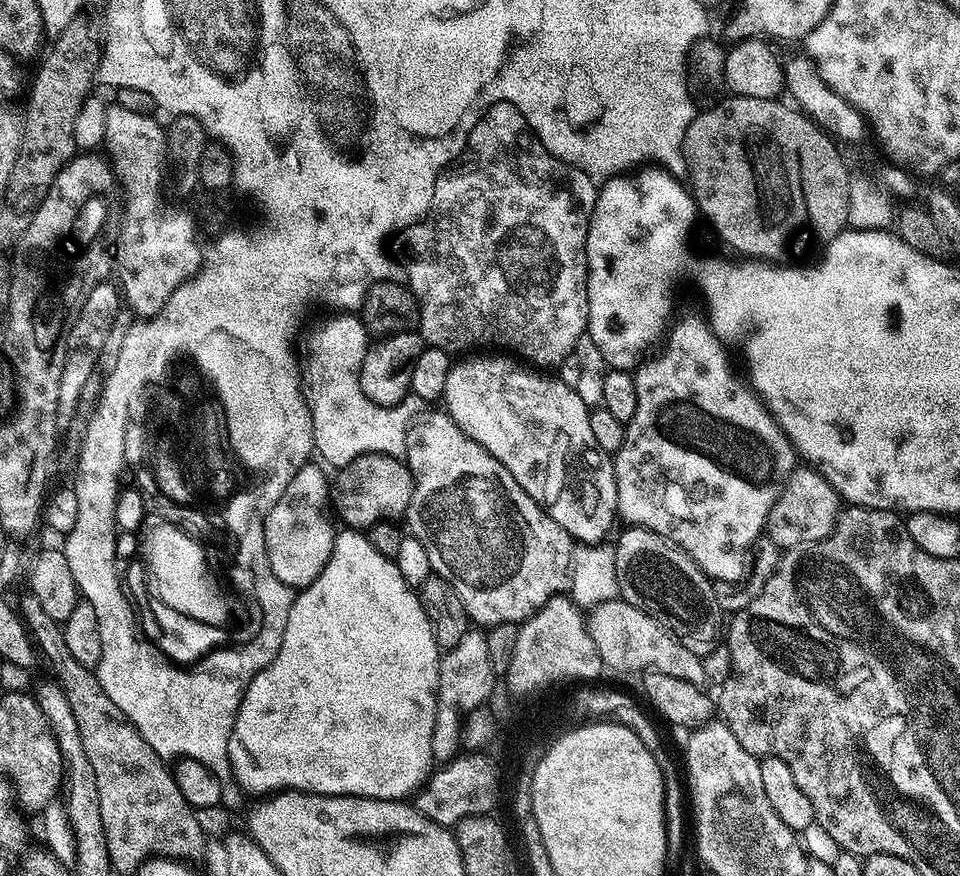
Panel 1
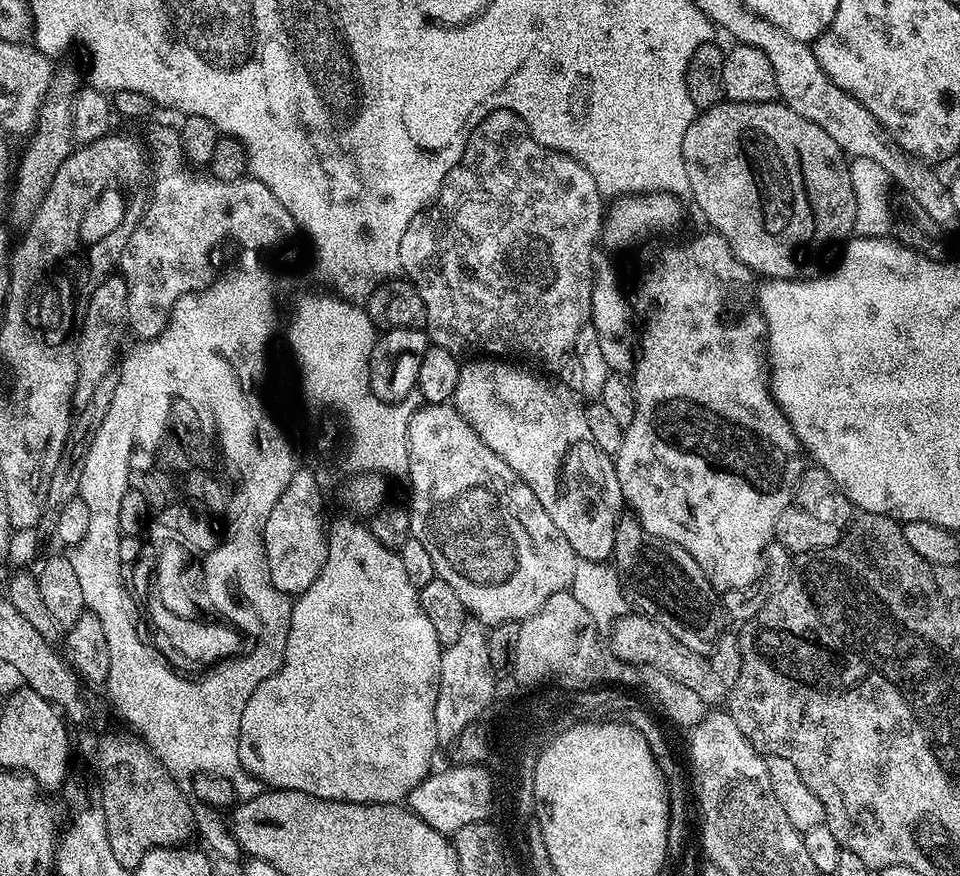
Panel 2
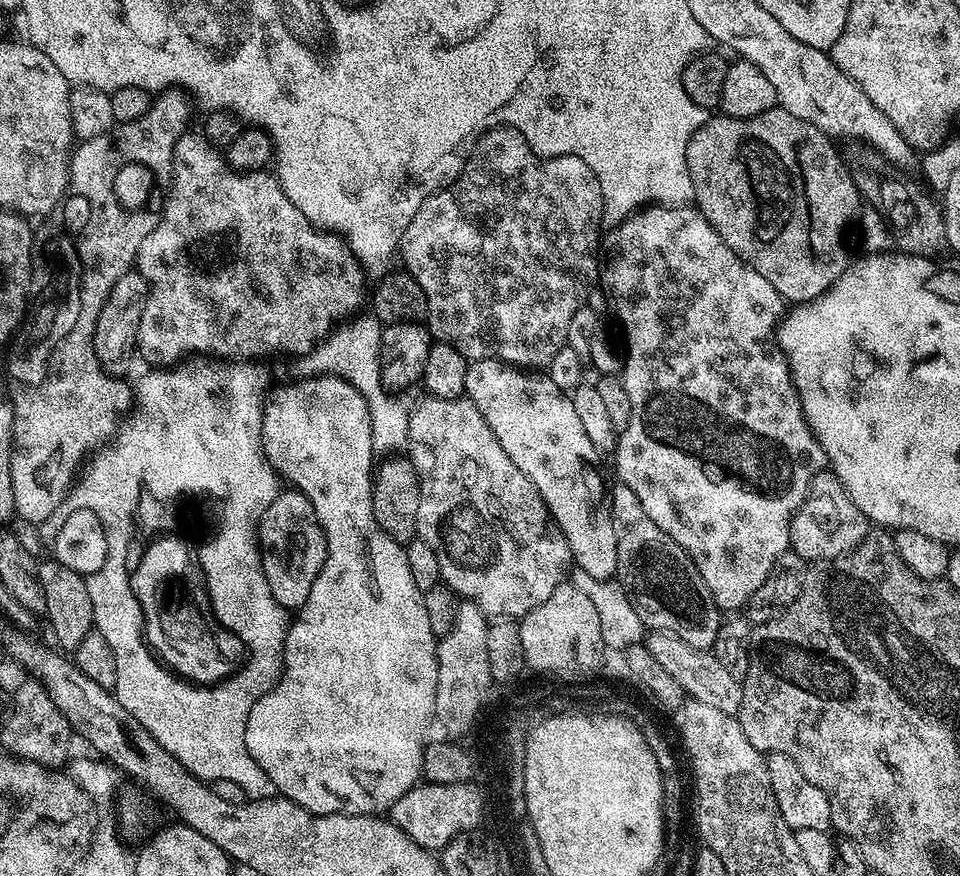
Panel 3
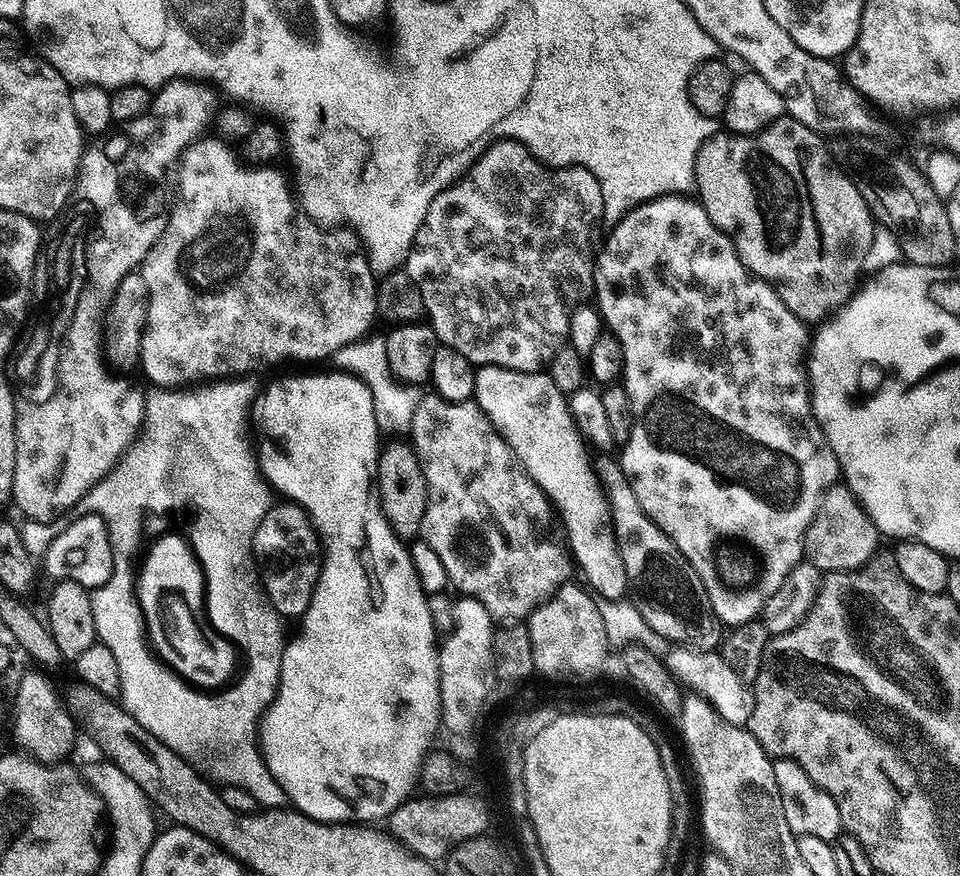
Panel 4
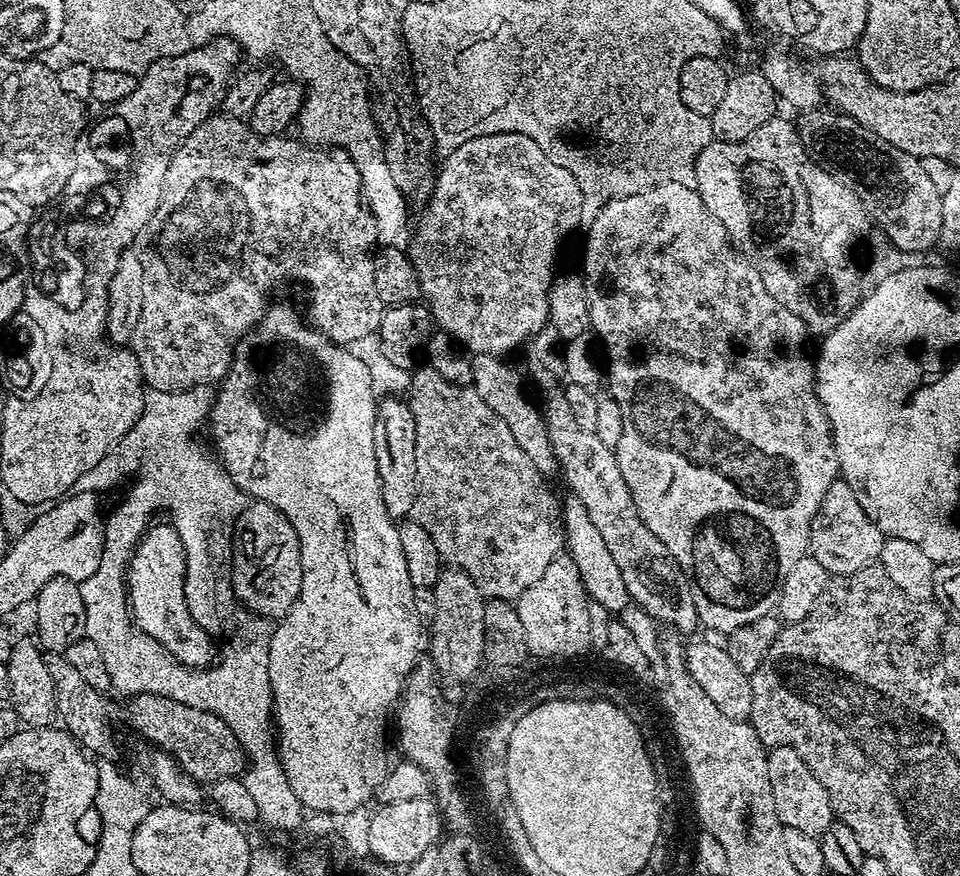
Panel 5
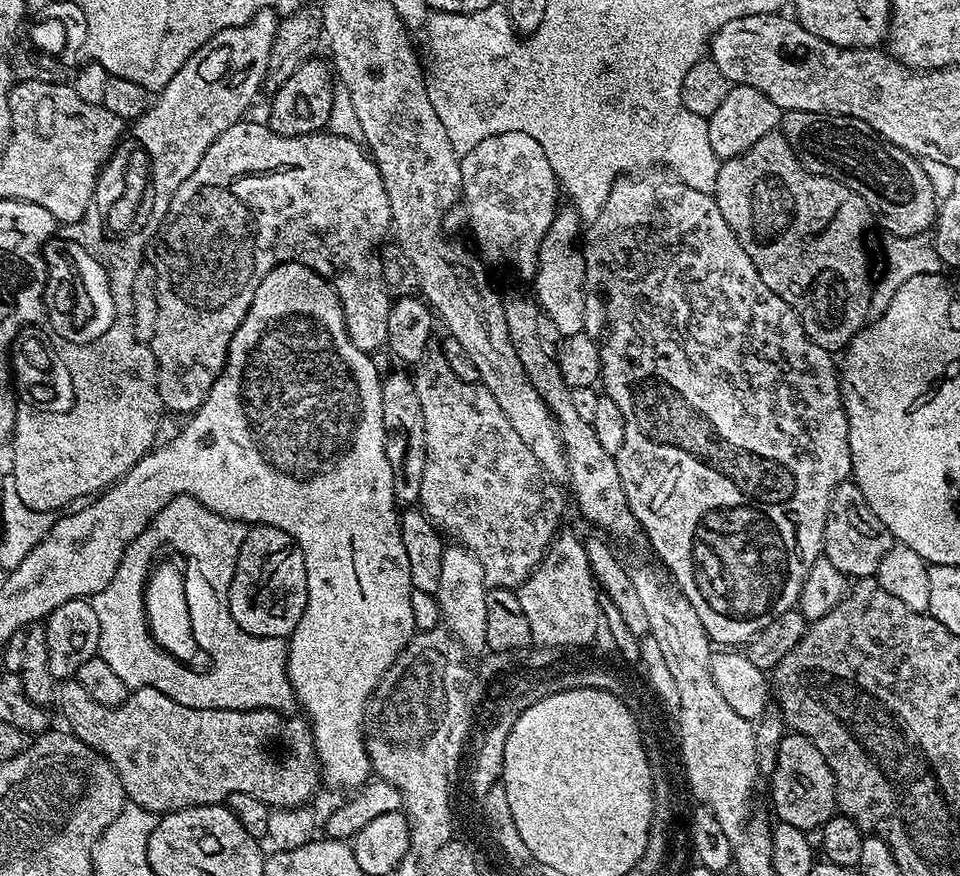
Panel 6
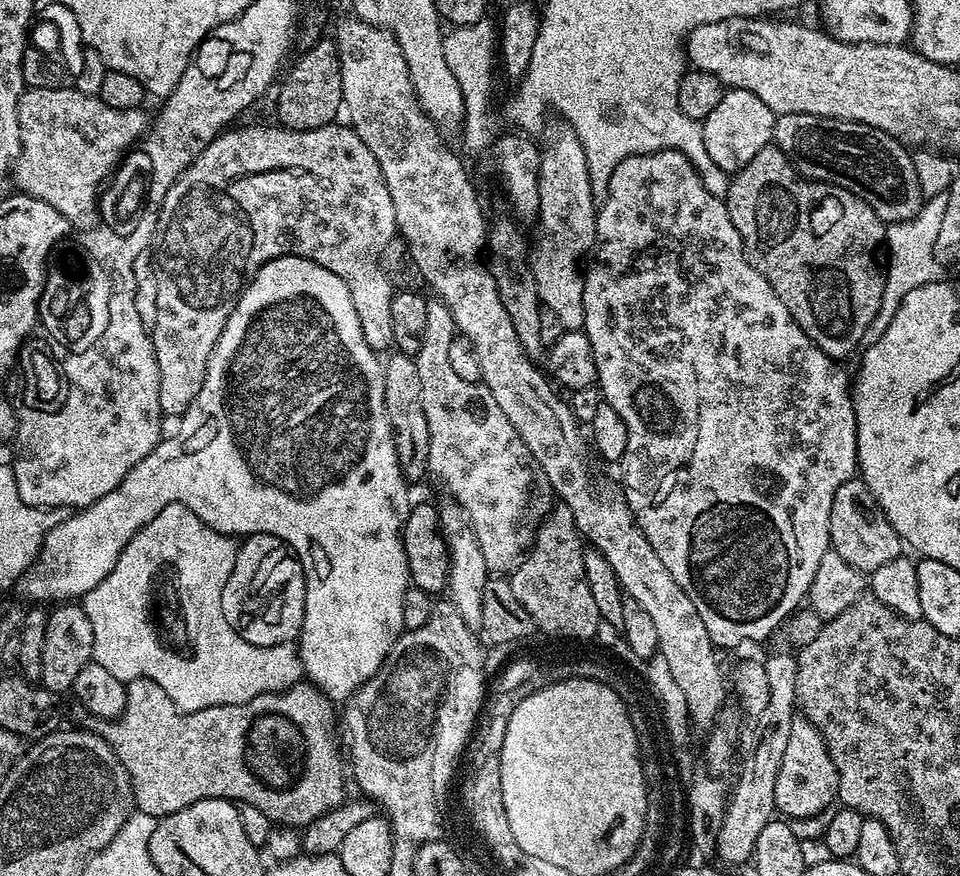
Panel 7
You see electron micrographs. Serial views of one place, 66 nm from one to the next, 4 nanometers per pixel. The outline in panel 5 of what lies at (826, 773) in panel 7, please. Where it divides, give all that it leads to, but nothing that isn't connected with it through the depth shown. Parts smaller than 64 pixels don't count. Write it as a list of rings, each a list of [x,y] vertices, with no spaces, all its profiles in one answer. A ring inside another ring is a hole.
[[[778,746],[767,753],[766,770],[770,770],[770,790],[774,794],[774,810],[778,810],[778,818],[785,828],[799,830],[801,834],[810,834],[817,838],[826,834],[826,830],[834,823],[834,813],[830,794],[826,794],[826,786],[814,778],[810,766],[802,762],[798,750],[790,746]]]

